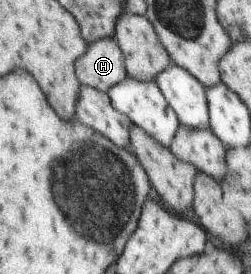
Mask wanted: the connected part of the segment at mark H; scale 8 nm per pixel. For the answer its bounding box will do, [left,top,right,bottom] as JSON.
[76,37,128,92]

